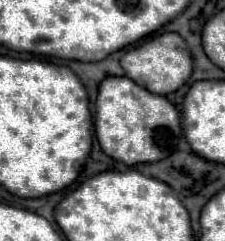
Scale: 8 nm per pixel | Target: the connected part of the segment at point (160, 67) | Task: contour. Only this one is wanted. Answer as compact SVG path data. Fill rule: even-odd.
M163 33L159 37L145 41L143 45L139 45L135 49L125 51L121 57L121 67L125 69L125 75L129 79L133 79L137 85L145 87L151 93L167 95L167 93L177 91L183 83L187 83L187 79L191 77L191 71L193 71L193 59L191 59L187 43L183 41L181 35Z

